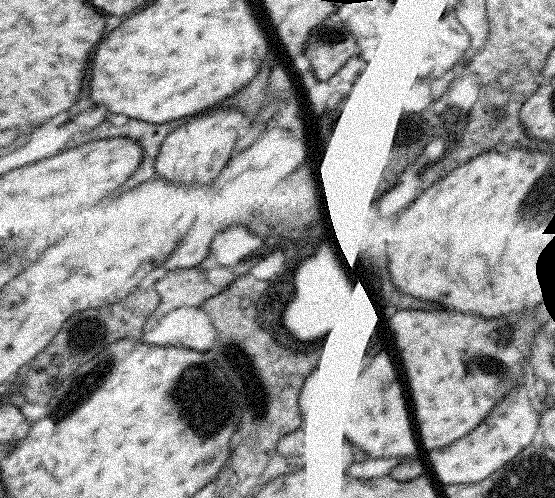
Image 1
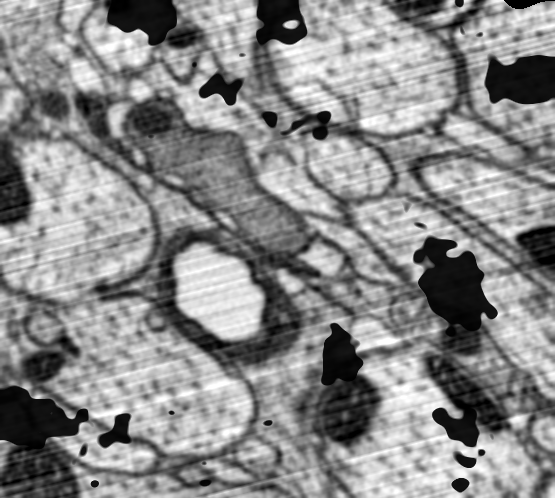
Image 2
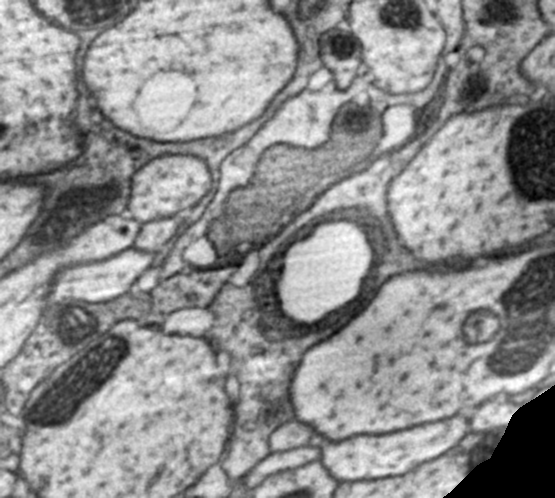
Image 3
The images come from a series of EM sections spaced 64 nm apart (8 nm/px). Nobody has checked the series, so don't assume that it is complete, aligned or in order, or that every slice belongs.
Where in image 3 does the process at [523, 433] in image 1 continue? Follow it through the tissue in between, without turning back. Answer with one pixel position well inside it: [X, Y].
[363, 458]

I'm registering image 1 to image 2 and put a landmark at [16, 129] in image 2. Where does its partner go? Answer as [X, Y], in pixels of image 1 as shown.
[540, 137]

